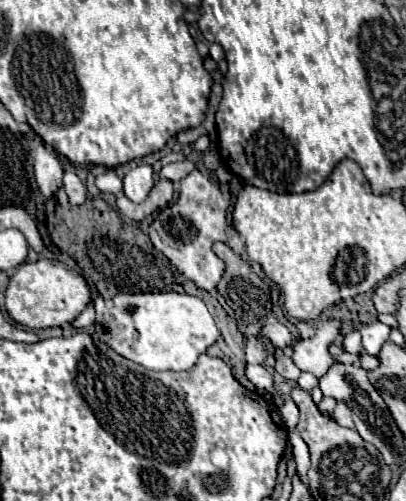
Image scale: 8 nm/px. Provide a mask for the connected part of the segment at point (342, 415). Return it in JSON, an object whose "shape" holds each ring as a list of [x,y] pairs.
{"shape":[[[337,402],[337,408],[335,408],[335,412],[333,412],[333,420],[335,420],[339,426],[353,426],[351,410],[345,406],[345,402]]]}

